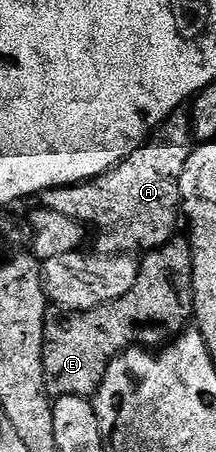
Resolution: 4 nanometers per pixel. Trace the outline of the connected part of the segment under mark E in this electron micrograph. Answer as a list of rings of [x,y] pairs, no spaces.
[[[177,236],[171,238],[166,245],[159,246],[156,250],[147,251],[139,259],[139,264],[140,271],[138,272],[138,280],[134,280],[134,288],[130,288],[130,292],[126,292],[126,296],[122,296],[110,304],[102,304],[93,310],[78,310],[75,312],[61,312],[56,308],[49,309],[46,316],[46,324],[44,325],[44,375],[46,376],[46,388],[53,399],[58,399],[62,396],[82,396],[83,398],[91,399],[95,395],[97,388],[104,383],[106,368],[122,351],[133,348],[160,348],[189,329],[190,323],[193,321],[194,276],[192,275],[192,249],[190,248],[187,237]]]

